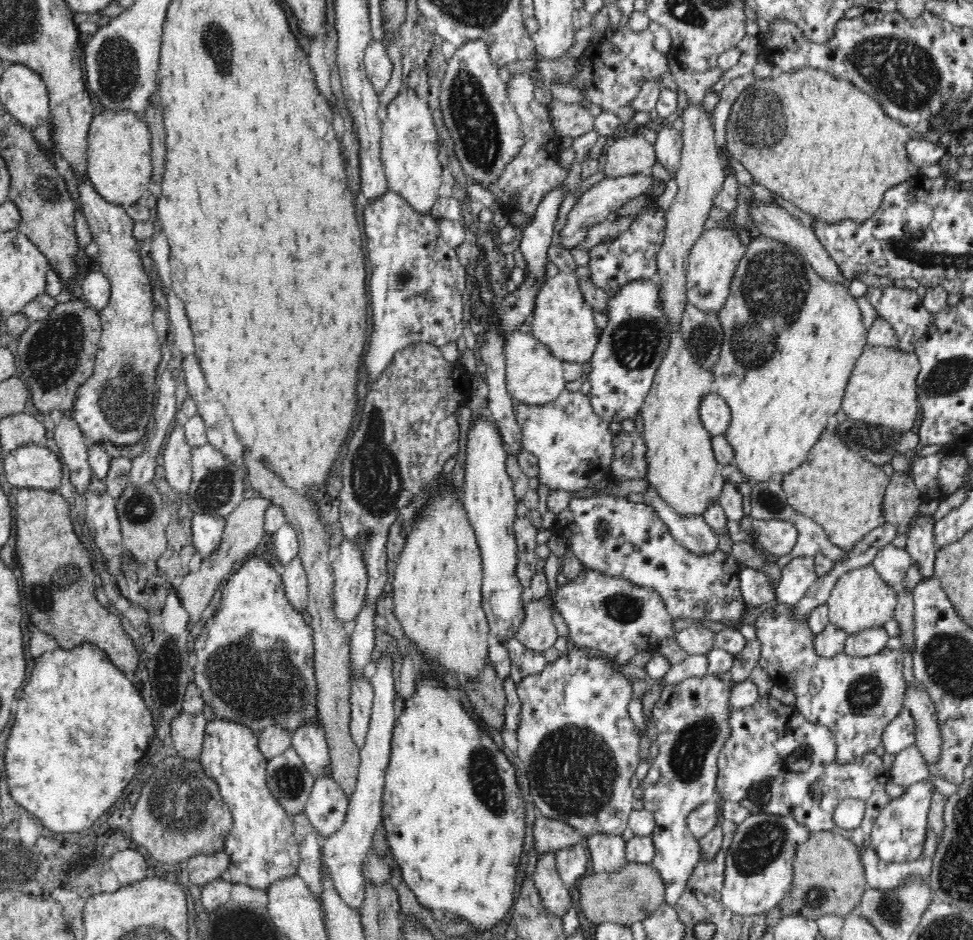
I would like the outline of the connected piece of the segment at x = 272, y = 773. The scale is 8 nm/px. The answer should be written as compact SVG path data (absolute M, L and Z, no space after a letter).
M292 746L267 763L269 791L289 816L305 810L314 780Z

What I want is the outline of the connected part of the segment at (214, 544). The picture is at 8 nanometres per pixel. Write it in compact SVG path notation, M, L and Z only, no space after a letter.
M195 514L192 518L192 545L202 558L217 550L225 527L225 518Z

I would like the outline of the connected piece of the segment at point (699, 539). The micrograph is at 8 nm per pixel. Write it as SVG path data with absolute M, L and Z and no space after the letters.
M648 486L644 492L645 504L651 506L658 517L669 527L669 530L687 550L693 554L711 555L718 550L718 536L706 523L704 515L681 515L673 510L654 486Z

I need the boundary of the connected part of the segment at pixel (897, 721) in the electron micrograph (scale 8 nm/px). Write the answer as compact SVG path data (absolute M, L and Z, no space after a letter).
M908 707L903 709L886 726L881 736L884 750L897 755L901 750L915 744L916 723Z

